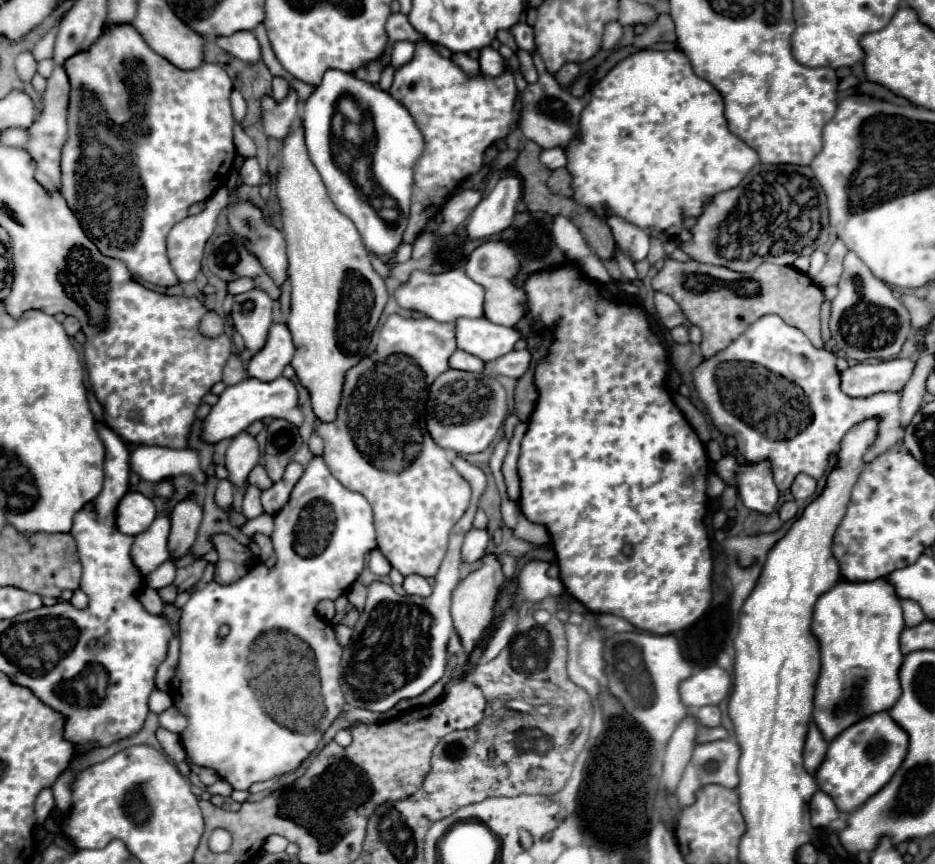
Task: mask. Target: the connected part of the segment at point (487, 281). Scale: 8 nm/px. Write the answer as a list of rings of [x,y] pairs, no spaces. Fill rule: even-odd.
[[[486,241],[480,247],[476,247],[464,265],[464,273],[474,283],[484,287],[484,317],[488,321],[496,325],[512,327],[524,317],[526,313],[522,305],[524,291],[520,285],[514,285],[514,279],[520,275],[520,265],[518,265],[518,259],[514,257],[512,247],[506,241]]]

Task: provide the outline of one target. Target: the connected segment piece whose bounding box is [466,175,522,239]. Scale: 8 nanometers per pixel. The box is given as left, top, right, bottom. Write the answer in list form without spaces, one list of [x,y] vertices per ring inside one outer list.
[[[516,175],[502,177],[496,183],[494,191],[474,209],[466,225],[468,239],[486,239],[508,229],[516,215],[516,203],[520,201],[520,193],[522,181]]]

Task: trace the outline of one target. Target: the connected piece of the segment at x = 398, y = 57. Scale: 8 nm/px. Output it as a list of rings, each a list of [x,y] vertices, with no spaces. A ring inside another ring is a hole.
[[[398,41],[392,49],[392,65],[404,65],[404,61],[410,61],[414,53],[414,43],[410,41]]]

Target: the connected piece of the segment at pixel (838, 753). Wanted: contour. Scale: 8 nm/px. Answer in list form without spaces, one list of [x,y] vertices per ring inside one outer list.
[[[886,711],[876,713],[848,727],[844,733],[830,741],[828,753],[814,777],[818,787],[832,797],[836,807],[842,813],[850,813],[890,781],[890,777],[900,767],[906,749],[908,735],[904,729],[900,729]]]

